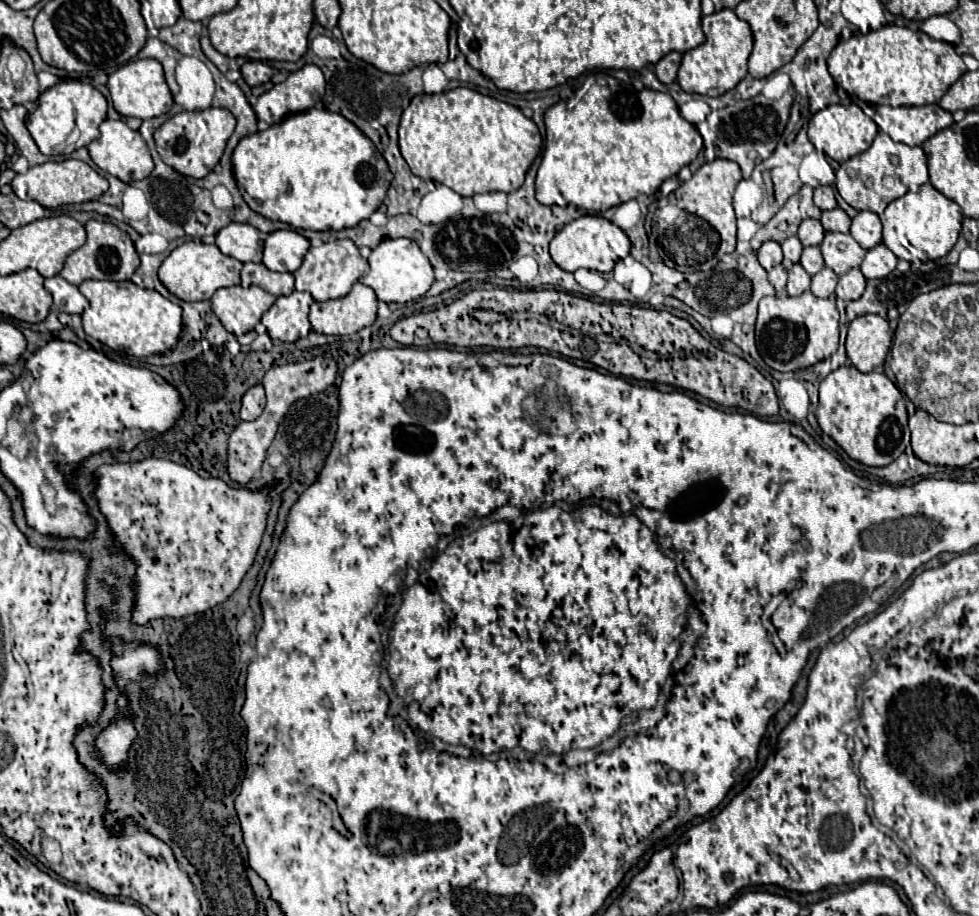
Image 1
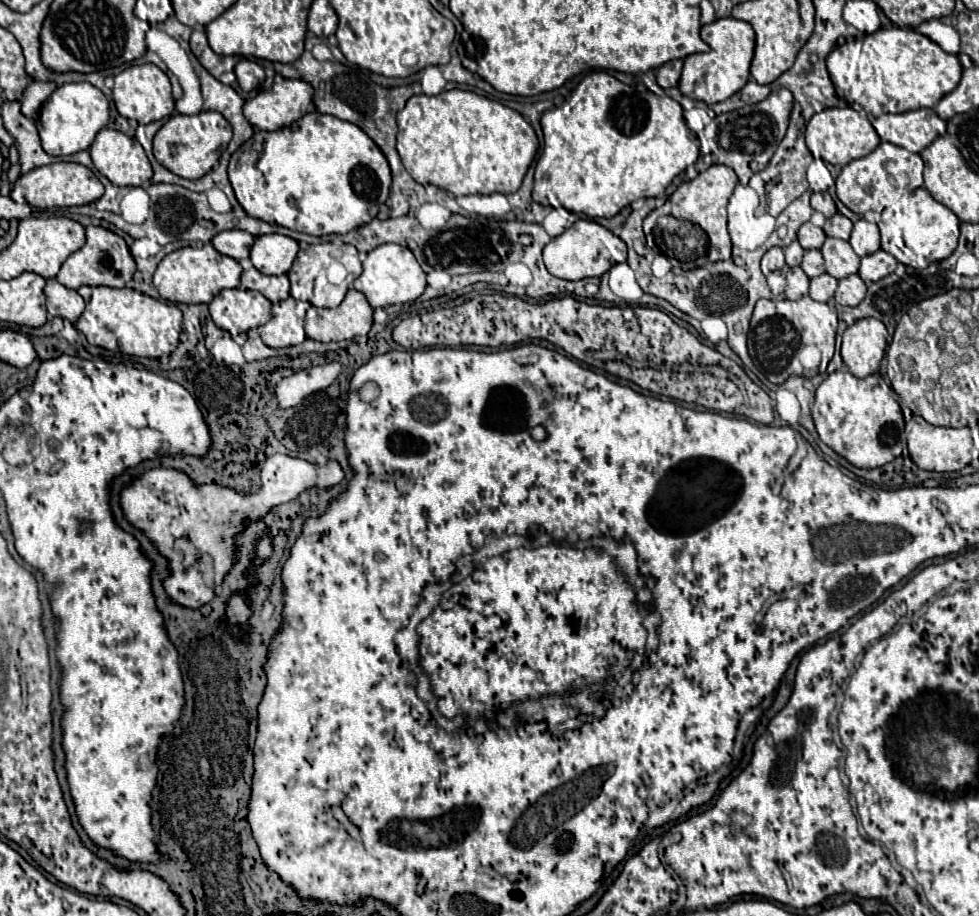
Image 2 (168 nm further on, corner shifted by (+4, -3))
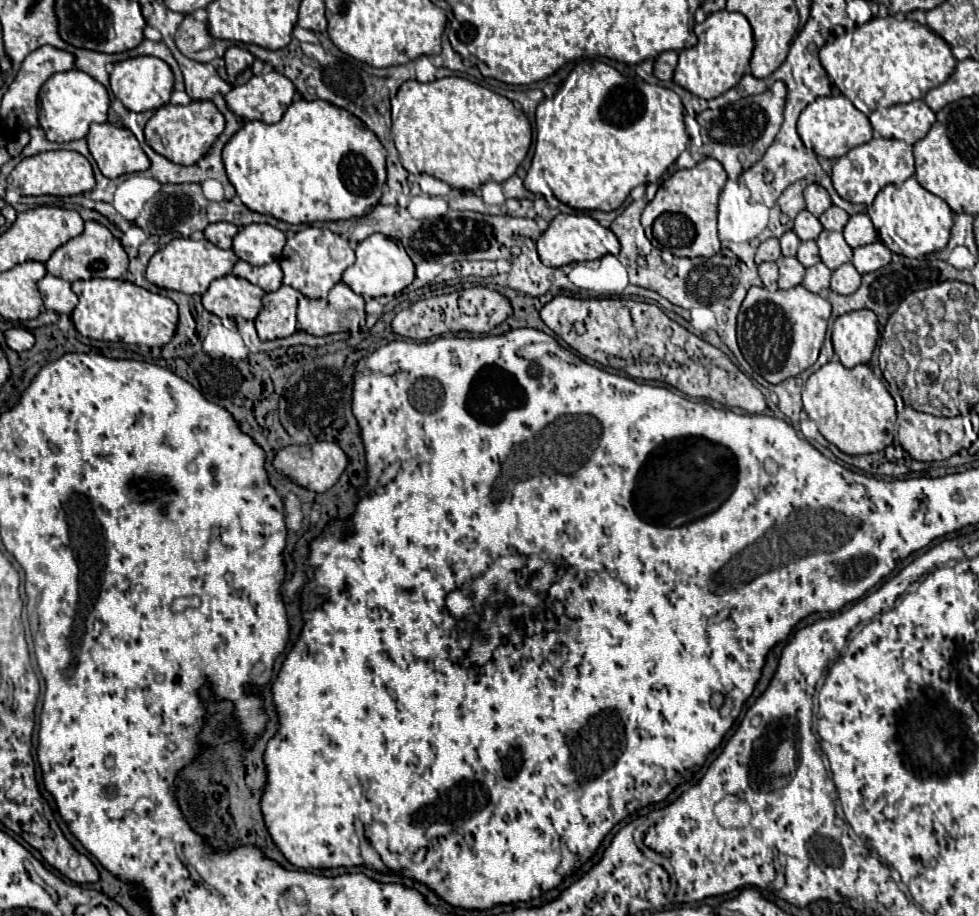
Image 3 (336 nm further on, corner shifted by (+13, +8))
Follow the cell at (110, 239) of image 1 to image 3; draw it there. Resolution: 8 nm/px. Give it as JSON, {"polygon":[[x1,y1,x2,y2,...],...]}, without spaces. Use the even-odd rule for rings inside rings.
{"polygon":[[86,222,84,232,62,244,46,262,46,270,62,280,88,280,88,278,120,278,128,270,128,256,118,238,98,222]]}

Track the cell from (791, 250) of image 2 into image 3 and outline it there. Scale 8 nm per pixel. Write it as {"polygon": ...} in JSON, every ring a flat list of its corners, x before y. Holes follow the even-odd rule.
{"polygon":[[788,230,784,236,780,236,780,246,782,246,782,256,796,256,796,250,798,250,798,244,800,244,800,238]]}

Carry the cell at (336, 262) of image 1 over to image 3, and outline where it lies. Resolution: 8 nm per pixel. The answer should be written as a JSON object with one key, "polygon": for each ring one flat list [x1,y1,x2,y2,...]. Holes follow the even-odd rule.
{"polygon":[[308,226,302,232,296,232,296,234,292,234,288,238,288,242,284,246,284,252,278,258,278,262,280,262,280,268,284,272,284,284,286,286,292,286,294,290,302,292,308,298,326,298,330,288,342,280,342,272,350,264,354,264,354,250,348,246,348,240,342,238,340,234,334,234,328,228,312,228,312,226]]}

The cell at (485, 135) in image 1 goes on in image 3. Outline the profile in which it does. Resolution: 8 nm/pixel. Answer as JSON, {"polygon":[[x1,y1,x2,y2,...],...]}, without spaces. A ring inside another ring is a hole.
{"polygon":[[450,76,428,84,408,80,391,104,391,136,402,166,412,174,430,174,452,188,476,190,486,182,506,182,532,144,532,128,508,98,466,78]]}

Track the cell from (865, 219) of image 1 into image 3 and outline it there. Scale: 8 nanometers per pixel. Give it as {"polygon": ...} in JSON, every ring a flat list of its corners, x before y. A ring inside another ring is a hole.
{"polygon":[[854,214,854,216,850,216,848,224,844,226,844,238,850,248,858,248,858,246,876,242,878,234,876,234,868,214]]}

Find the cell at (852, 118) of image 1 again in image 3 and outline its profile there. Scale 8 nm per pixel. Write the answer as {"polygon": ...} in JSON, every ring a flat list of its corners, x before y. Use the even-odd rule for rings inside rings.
{"polygon":[[846,96,818,98,808,104,798,118,798,134,807,149,812,148,818,156,840,158,854,146,872,140,872,126,866,114,862,114]]}

